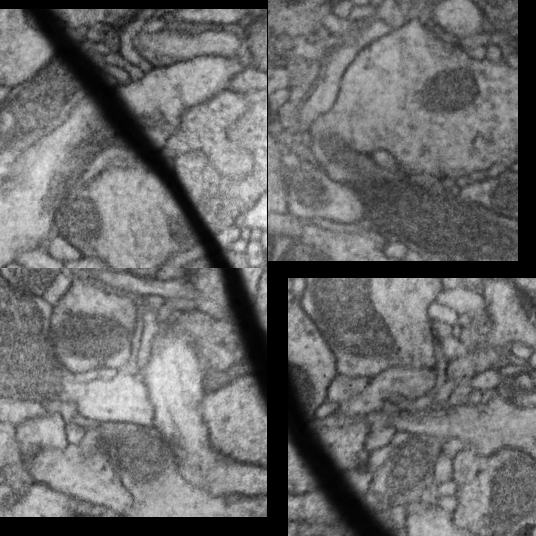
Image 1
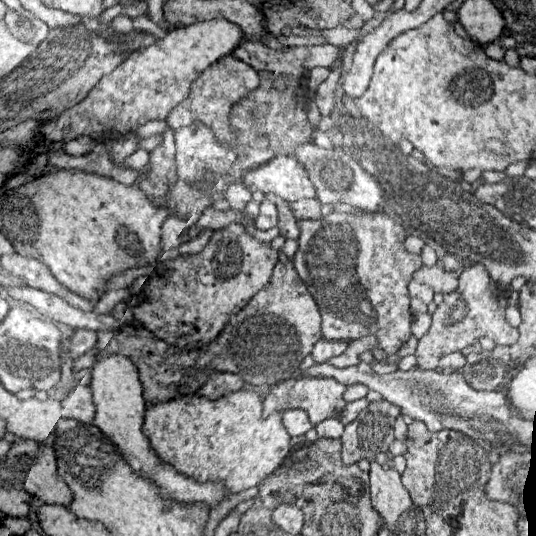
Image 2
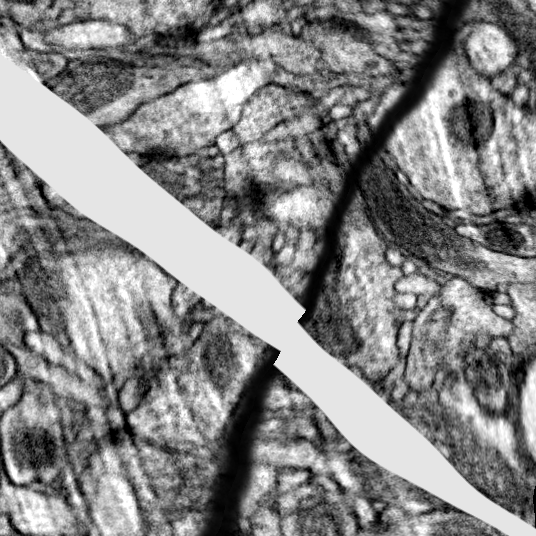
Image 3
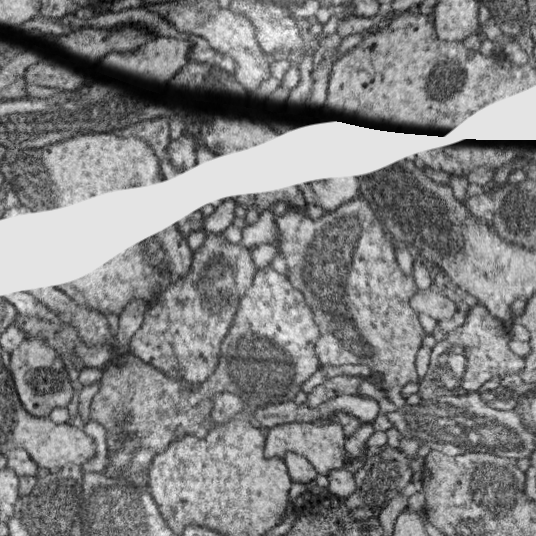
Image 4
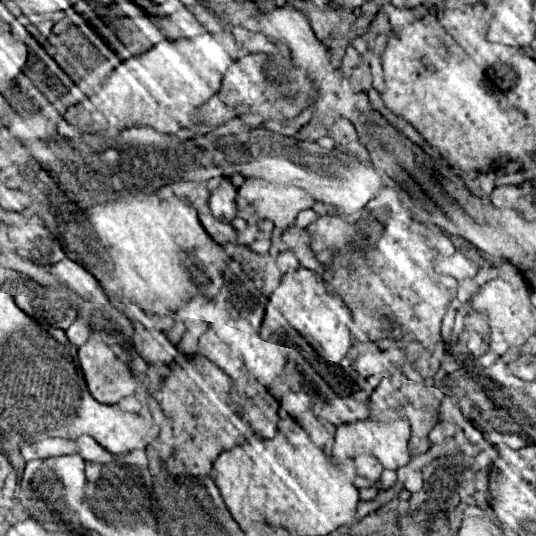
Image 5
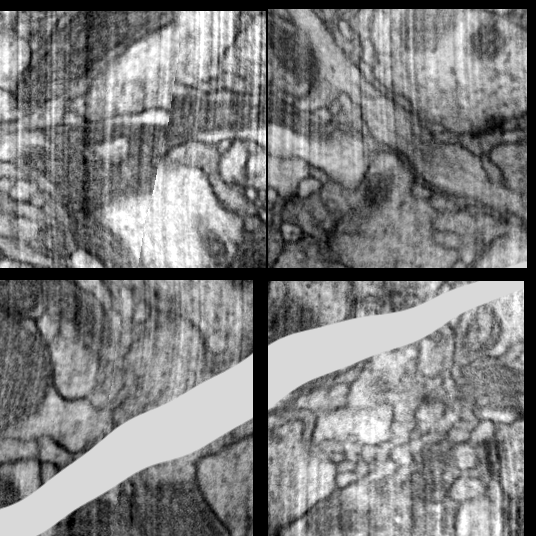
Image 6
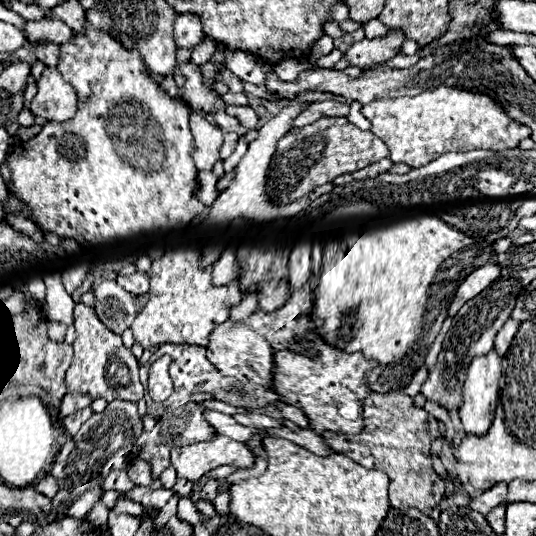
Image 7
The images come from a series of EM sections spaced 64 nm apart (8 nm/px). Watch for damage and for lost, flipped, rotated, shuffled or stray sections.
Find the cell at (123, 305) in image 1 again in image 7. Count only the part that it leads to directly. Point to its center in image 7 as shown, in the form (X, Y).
(479, 392)

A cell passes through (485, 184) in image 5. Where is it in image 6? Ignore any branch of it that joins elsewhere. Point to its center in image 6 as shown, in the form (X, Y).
(495, 175)

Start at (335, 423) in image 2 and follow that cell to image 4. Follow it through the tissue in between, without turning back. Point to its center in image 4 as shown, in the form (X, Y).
(341, 483)

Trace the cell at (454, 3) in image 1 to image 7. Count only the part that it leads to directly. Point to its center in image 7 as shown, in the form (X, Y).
(55, 101)

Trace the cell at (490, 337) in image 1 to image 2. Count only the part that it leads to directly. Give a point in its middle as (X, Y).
(484, 317)

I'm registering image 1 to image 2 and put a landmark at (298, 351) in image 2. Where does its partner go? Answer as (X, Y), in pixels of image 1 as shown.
(311, 398)

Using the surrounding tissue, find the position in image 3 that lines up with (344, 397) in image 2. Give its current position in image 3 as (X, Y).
(278, 481)

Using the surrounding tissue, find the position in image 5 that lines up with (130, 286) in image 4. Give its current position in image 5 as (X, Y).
(161, 280)

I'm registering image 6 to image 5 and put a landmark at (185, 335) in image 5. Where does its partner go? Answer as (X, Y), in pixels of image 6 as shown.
(159, 293)

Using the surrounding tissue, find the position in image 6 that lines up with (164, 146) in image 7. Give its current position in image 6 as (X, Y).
(400, 28)

